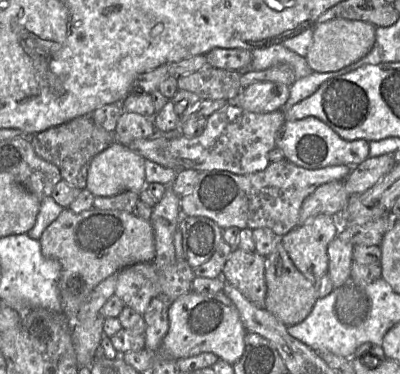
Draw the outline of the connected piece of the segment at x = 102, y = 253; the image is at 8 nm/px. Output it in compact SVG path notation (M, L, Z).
M64 208L43 231L39 242L42 254L58 260L61 265L58 293L62 312L70 320L75 318L86 297L99 283L123 268L153 261L156 254L150 221L119 210L92 208L74 213Z

